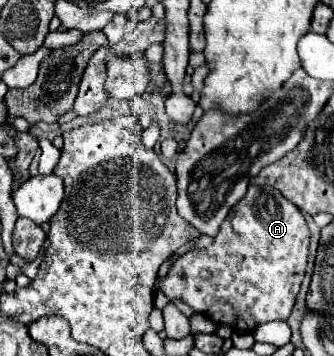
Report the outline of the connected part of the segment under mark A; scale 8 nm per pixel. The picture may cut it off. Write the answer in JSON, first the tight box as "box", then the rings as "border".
{"box":[160,186,310,332],"border":[[[248,186],[242,202],[238,202],[224,220],[214,244],[206,250],[188,250],[180,256],[160,286],[170,300],[186,302],[196,314],[202,314],[216,324],[226,324],[236,332],[254,332],[256,326],[264,322],[288,320],[306,274],[308,252],[310,228],[298,206],[282,198],[274,188]]]}

